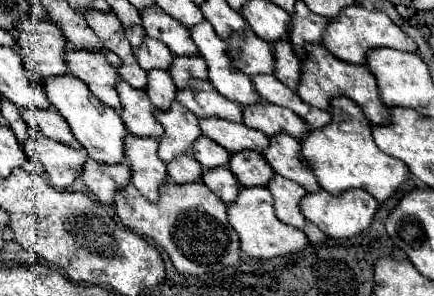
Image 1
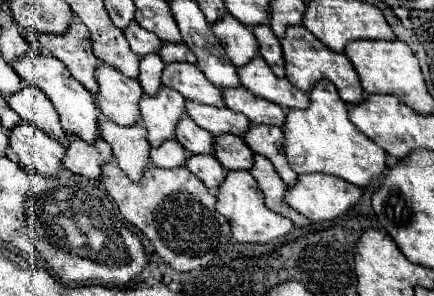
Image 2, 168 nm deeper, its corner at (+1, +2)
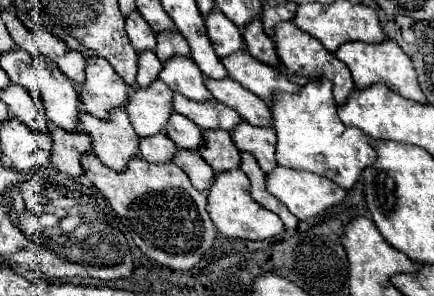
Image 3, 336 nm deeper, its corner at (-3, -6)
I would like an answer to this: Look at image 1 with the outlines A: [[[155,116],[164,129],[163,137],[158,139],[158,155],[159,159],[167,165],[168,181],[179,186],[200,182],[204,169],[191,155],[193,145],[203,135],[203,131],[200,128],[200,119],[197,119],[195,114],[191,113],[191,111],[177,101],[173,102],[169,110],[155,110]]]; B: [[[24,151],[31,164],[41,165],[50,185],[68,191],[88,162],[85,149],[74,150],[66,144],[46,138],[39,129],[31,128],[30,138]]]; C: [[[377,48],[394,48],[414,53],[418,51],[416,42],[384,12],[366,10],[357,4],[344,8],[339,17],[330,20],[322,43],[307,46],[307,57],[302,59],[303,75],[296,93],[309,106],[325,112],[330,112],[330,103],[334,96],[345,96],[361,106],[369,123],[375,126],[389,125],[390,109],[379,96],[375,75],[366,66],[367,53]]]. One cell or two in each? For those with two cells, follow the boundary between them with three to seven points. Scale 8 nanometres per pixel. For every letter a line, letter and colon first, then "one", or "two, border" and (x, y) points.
A: two, border (190, 154), (179, 156), (168, 165)
B: one
C: two, border (321, 44), (338, 59), (348, 63), (365, 65)

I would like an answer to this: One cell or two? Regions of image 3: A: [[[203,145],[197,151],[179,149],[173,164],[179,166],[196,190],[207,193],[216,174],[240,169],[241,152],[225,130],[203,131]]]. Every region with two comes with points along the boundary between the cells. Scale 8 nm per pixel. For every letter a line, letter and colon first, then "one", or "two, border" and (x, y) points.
A: two, border (198, 151), (203, 160), (216, 173)

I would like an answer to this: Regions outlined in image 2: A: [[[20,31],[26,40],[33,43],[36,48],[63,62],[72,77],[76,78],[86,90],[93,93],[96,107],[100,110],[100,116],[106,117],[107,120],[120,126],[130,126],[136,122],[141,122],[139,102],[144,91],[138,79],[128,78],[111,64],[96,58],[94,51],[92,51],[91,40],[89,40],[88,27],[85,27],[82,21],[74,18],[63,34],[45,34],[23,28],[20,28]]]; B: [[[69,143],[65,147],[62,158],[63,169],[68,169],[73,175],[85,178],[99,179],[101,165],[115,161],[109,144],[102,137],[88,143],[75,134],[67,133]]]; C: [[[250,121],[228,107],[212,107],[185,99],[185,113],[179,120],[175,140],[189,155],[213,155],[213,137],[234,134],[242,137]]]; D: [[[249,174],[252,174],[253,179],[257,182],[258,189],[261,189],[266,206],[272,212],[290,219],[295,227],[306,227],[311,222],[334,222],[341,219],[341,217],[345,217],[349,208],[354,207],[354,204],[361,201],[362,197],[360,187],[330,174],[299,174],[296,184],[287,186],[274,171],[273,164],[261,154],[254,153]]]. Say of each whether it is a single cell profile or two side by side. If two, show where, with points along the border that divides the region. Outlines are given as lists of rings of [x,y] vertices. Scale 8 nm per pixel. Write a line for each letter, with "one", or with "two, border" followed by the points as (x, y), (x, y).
A: two, border (98, 60), (93, 69), (96, 85), (94, 93)
B: one
C: two, border (185, 113), (198, 126), (207, 130), (213, 136)
D: two, border (288, 186), (285, 189), (284, 200), (311, 221)

